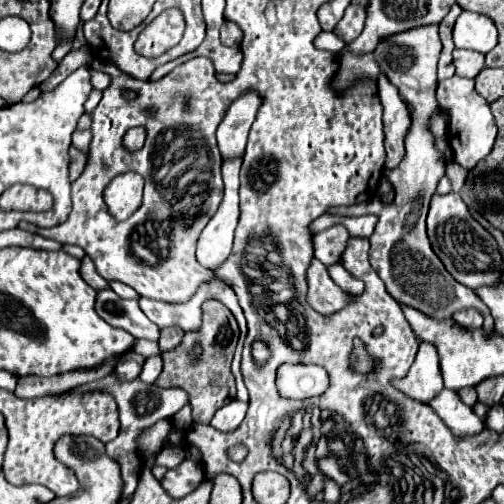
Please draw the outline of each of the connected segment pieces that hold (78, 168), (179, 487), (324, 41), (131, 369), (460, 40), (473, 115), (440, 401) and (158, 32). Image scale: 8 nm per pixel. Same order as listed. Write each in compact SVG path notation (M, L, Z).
M71 146L69 150L69 156L71 156L71 164L69 164L69 178L71 180L77 180L87 164L87 156L83 152L79 152L75 146Z
M186 458L175 470L169 470L163 478L163 488L169 496L181 498L194 491L203 480L202 464Z
M322 31L314 40L314 45L318 49L330 52L340 52L345 47L345 43L335 36L333 32Z
M127 352L127 354L119 360L119 364L115 366L115 376L117 376L117 380L127 382L127 380L133 380L133 378L138 377L144 362L145 359L140 354Z
M461 12L453 26L453 42L458 49L487 54L497 44L497 28L491 18L475 12Z
M453 76L449 80L441 80L437 86L437 100L441 110L445 110L449 114L449 126L447 126L447 138L449 138L449 146L453 150L453 160L471 170L479 160L483 160L493 144L495 144L495 136L497 136L497 126L493 120L493 114L489 110L489 102L485 98L481 98L475 92L475 82L469 78L459 78Z
M443 388L435 394L429 406L435 410L435 414L439 414L439 418L451 428L457 438L475 436L484 428L481 419L467 404L463 404L455 390Z
M169 8L141 30L135 42L135 52L145 58L157 58L181 40L183 30L183 12L179 8Z

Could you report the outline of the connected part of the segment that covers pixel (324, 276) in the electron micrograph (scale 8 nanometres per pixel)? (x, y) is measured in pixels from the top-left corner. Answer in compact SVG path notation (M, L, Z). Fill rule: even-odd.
M317 258L311 260L311 266L307 270L307 286L307 302L315 312L323 316L339 312L349 300L349 294L329 278L325 264L321 264Z

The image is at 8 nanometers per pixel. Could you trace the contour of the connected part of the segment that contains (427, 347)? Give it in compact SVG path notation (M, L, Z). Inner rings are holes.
M421 344L417 358L406 377L395 379L391 382L395 388L401 390L405 395L427 402L431 396L443 388L443 378L439 370L439 358L437 358L437 348L435 344Z

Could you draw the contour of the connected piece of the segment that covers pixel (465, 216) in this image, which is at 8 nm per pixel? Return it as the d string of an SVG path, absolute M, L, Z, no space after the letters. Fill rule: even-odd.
M451 192L445 196L433 196L427 216L427 234L433 246L433 252L445 264L447 272L461 282L463 286L475 290L491 280L501 278L501 254L495 238L469 214L465 202L459 194Z

